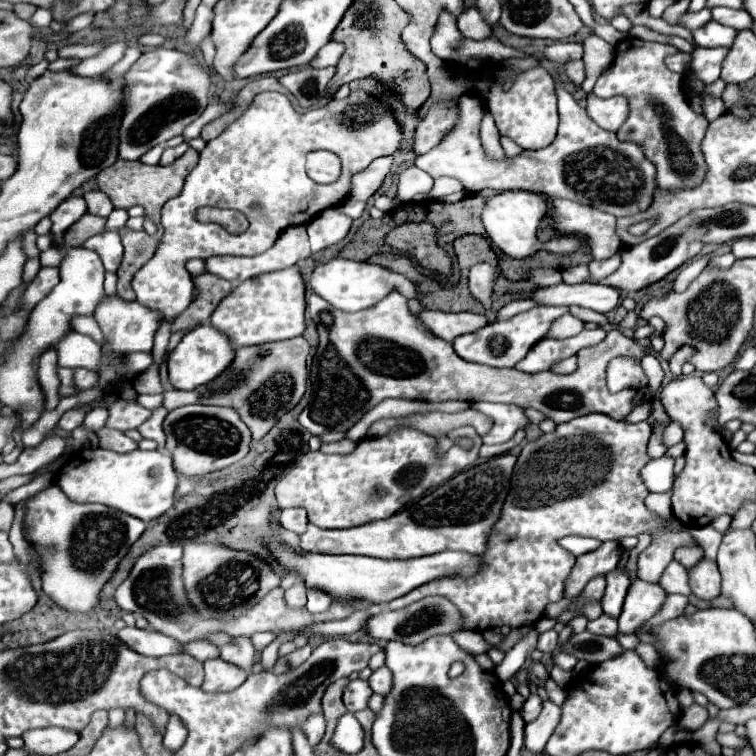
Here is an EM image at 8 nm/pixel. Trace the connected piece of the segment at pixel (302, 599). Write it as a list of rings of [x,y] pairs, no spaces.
[[[295,584],[291,586],[287,592],[285,592],[285,602],[289,608],[303,608],[305,602],[307,602],[307,596],[305,596],[305,584]]]

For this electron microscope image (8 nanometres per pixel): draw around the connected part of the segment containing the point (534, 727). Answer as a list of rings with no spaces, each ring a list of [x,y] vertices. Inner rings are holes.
[[[545,702],[541,714],[525,724],[525,748],[533,754],[541,754],[545,750],[547,740],[551,738],[555,726],[559,724],[559,716],[561,716],[561,708],[555,706],[553,702]]]

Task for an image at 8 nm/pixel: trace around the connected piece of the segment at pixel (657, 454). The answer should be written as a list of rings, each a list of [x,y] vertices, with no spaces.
[[[655,424],[653,426],[653,434],[651,434],[651,440],[649,440],[649,448],[647,448],[647,454],[649,458],[661,458],[667,448],[661,444],[661,432],[663,432],[663,424]]]

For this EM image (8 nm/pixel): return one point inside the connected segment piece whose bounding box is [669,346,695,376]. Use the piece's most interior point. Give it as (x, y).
(684, 353)

